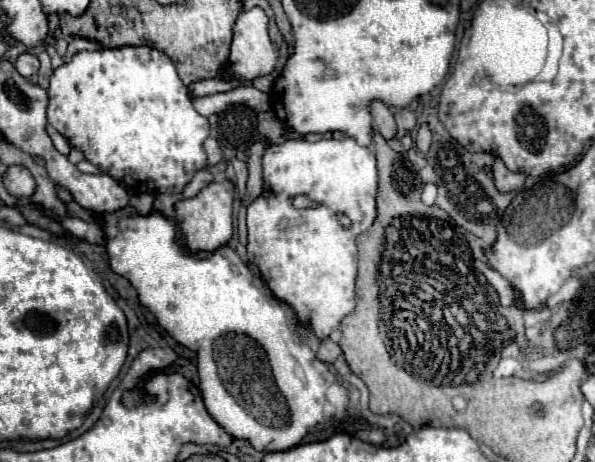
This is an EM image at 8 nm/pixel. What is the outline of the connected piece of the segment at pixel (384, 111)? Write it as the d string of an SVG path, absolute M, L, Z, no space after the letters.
M374 99L374 103L370 103L370 113L374 119L374 127L386 137L394 137L396 135L396 125L394 125L394 117L390 113L390 109L386 107L386 103Z

